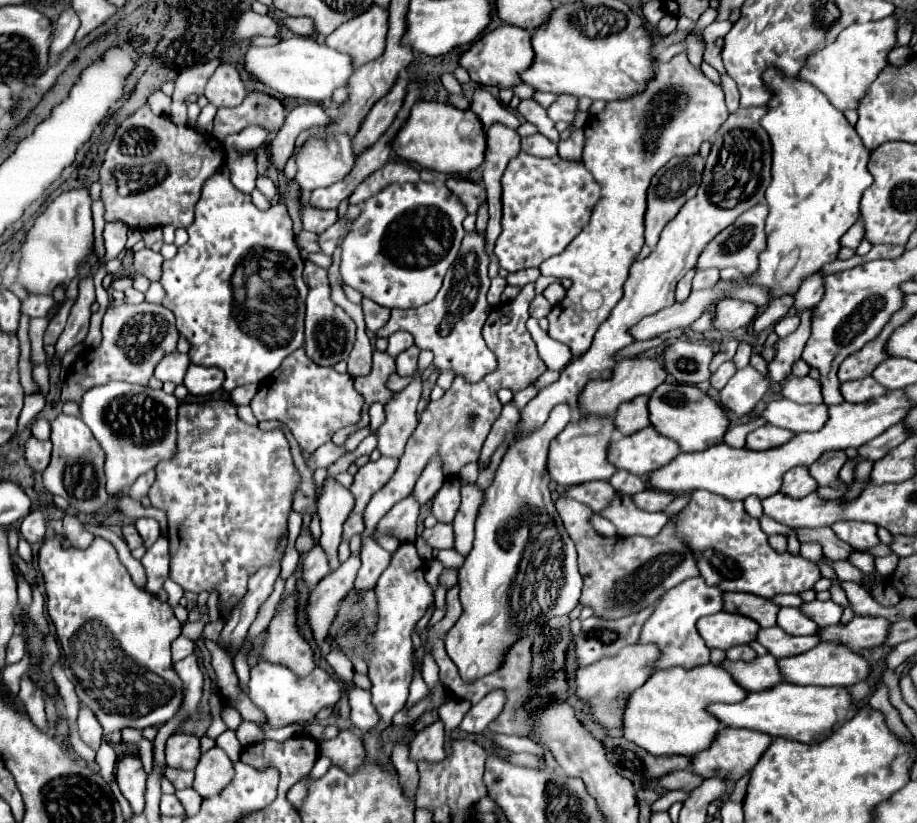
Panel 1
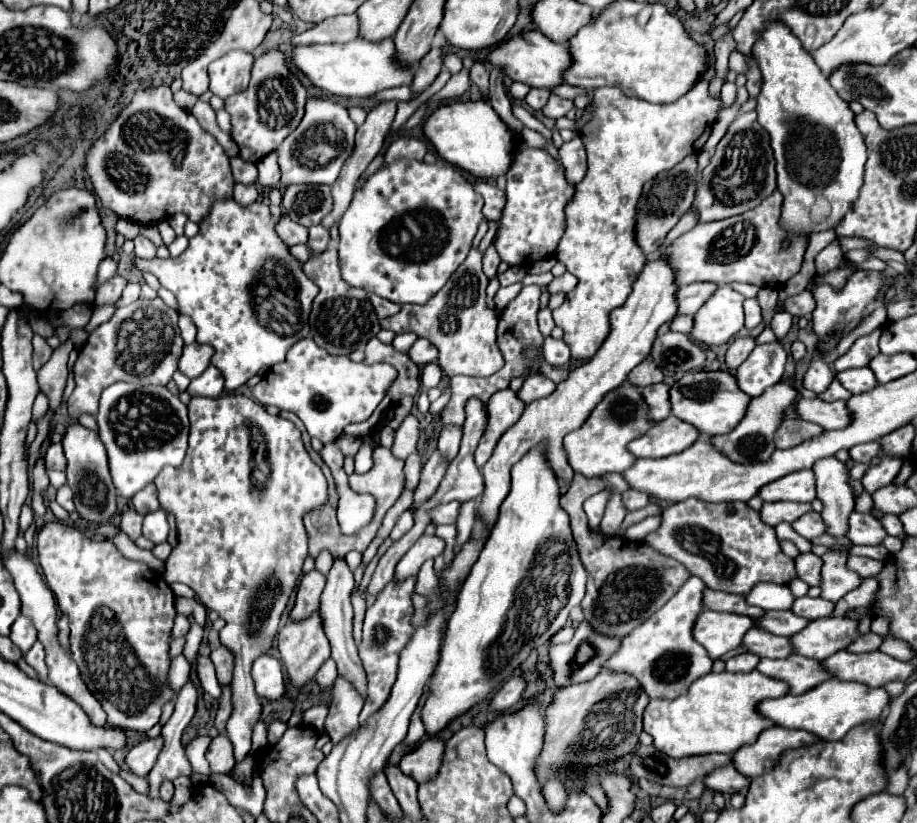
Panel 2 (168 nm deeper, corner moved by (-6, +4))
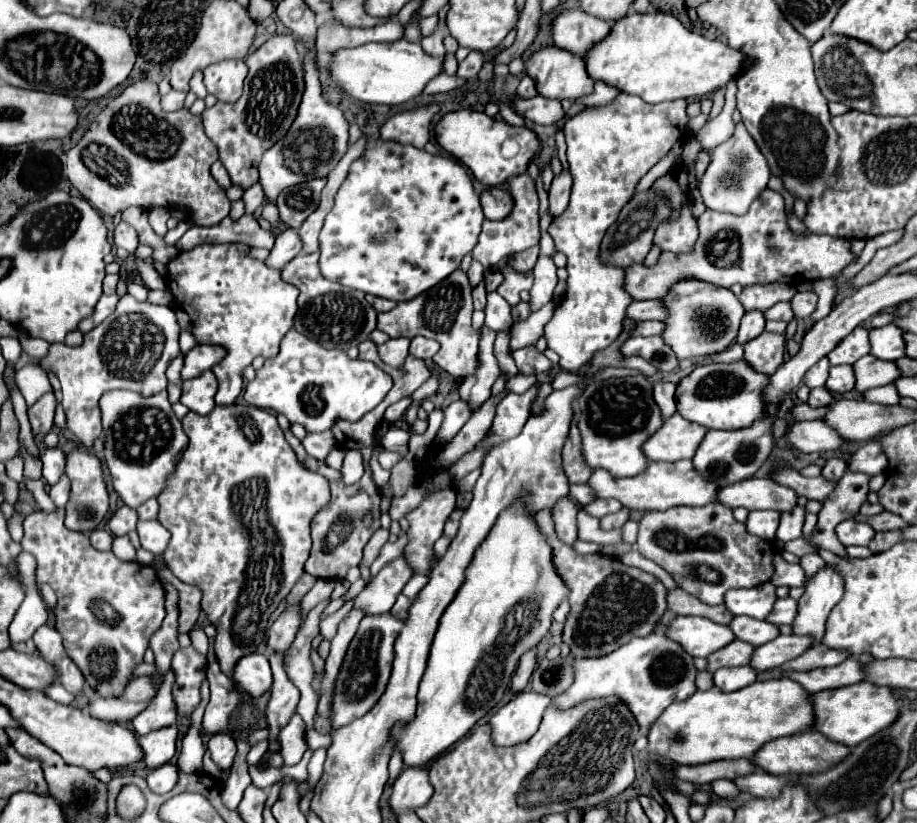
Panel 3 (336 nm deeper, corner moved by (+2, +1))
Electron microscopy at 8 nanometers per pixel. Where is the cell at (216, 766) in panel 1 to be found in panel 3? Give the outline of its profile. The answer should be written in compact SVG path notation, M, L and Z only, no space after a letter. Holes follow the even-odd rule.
M216 733L210 737L208 741L208 749L212 753L212 761L220 767L220 769L230 769L234 763L234 755L236 755L236 741L232 735L228 733Z

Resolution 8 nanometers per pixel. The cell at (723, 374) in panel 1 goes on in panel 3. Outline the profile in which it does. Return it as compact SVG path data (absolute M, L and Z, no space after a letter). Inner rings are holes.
M754 309L754 311L746 311L744 317L742 317L742 325L740 325L740 331L738 331L738 343L746 343L754 337L758 337L762 331L764 331L764 325L766 325L766 319L764 319L764 313Z

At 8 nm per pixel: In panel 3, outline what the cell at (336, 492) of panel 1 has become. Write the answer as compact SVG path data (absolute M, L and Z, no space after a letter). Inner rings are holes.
M322 431L322 433L308 433L302 439L302 445L306 449L308 455L316 457L316 459L326 459L326 455L330 453L330 449L336 447L336 439L332 435L332 431Z

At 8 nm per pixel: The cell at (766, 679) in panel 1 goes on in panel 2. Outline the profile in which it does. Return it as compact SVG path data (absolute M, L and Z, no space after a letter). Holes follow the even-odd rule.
M792 654L788 658L762 658L760 664L756 666L758 672L782 680L788 684L788 692L790 694L802 694L810 688L814 688L816 684L832 678L830 674L824 672L824 668L820 666L820 662L812 660L812 658L804 658L800 654Z

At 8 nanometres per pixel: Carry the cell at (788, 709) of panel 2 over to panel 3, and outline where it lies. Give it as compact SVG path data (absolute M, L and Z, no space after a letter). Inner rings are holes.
M864 681L862 685L848 685L846 689L816 693L814 711L816 711L816 725L814 725L816 731L824 733L832 741L842 741L844 745L856 747L858 743L888 729L900 715L900 703L892 695L890 687Z

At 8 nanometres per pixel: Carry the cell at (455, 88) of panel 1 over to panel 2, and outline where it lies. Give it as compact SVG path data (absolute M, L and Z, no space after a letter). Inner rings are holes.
M449 50L444 58L444 66L451 74L456 74L463 68L462 59Z

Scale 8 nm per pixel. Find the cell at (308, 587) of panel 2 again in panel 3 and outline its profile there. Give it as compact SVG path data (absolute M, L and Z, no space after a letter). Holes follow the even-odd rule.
M290 607L268 629L266 647L274 653L284 653L292 645L298 633L298 627L300 627L300 607Z

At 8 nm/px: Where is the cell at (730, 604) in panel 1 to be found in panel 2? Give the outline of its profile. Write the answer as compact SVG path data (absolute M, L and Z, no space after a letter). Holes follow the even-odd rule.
M706 590L704 594L704 606L710 610L718 612L734 612L734 614L744 614L750 618L762 618L764 610L758 606L750 606L746 602L746 596L742 594L732 594L732 592L720 592L720 590Z

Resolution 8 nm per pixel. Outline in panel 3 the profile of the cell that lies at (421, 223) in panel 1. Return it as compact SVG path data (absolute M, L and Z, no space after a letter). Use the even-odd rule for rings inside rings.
M382 141L380 145L366 147L362 157L356 159L354 165L350 165L350 173L336 193L336 203L334 203L332 211L328 213L324 227L320 231L320 271L328 281L336 281L340 285L346 285L346 287L352 287L352 289L358 289L364 293L372 293L376 297L384 297L384 299L392 299L392 301L408 301L408 299L414 299L416 295L420 295L422 291L434 287L436 283L440 283L452 271L456 271L460 267L464 255L470 253L474 249L474 245L478 243L482 221L484 221L484 213L480 207L480 197L474 191L468 169L460 161L446 157L446 155L430 155L422 149L416 149L412 145L402 145L398 141Z

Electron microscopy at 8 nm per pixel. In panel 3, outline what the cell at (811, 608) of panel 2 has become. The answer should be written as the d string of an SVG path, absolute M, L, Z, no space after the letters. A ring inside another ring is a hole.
M790 597L776 599L774 609L770 611L770 617L766 617L766 621L770 621L772 625L792 625L796 613L798 613L798 603L794 599Z

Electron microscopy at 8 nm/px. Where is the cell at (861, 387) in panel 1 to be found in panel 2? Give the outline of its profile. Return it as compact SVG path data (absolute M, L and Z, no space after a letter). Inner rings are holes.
M858 368L858 370L844 370L838 372L836 378L842 382L842 386L852 394L864 394L866 390L872 390L878 382L870 368Z

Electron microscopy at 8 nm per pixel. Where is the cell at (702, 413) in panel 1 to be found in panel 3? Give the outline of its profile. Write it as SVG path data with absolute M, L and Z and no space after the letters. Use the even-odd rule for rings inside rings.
M744 359L696 367L678 385L676 393L678 413L688 421L700 423L706 429L736 431L750 427L754 421L766 415L766 401L762 399L762 391L768 385L768 381L770 381L768 375L754 371L754 367Z

